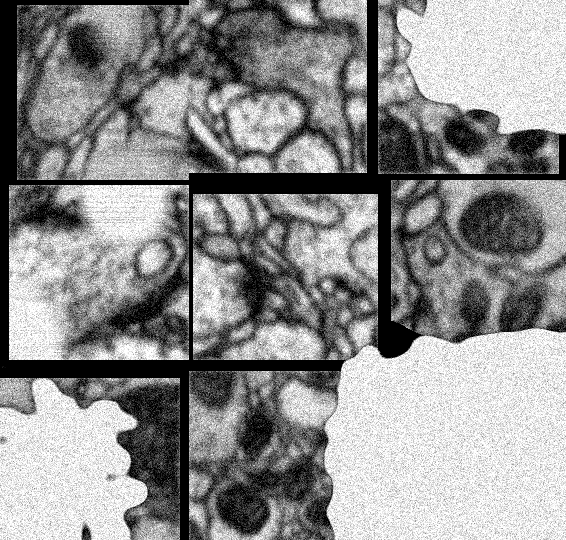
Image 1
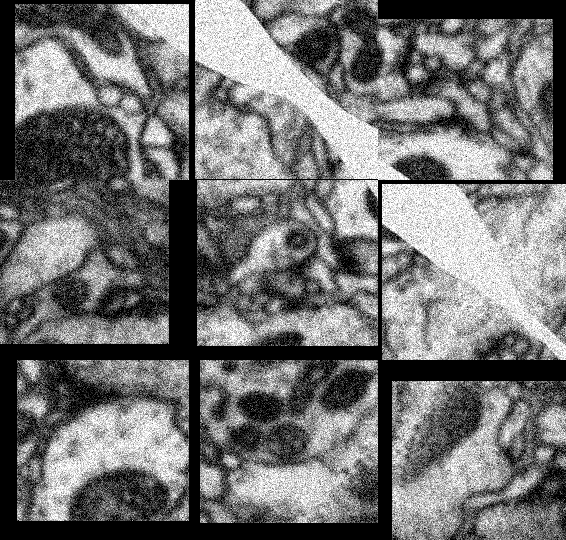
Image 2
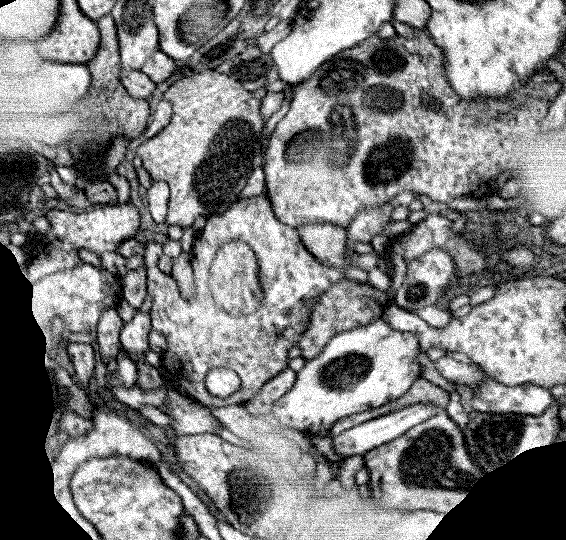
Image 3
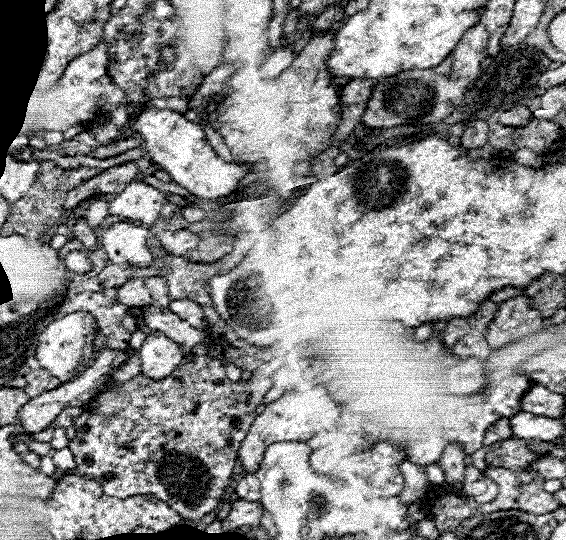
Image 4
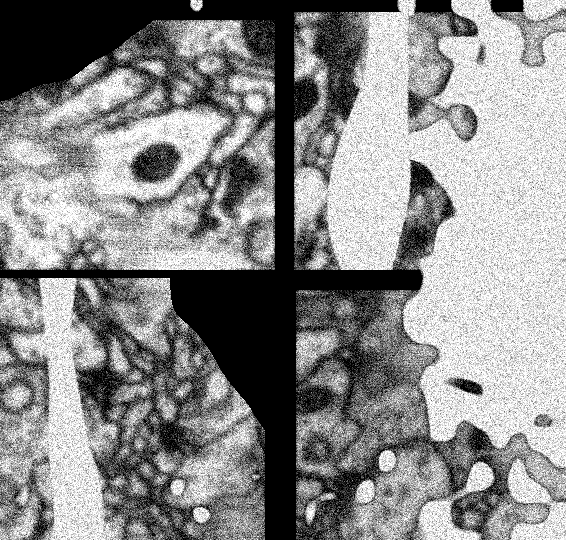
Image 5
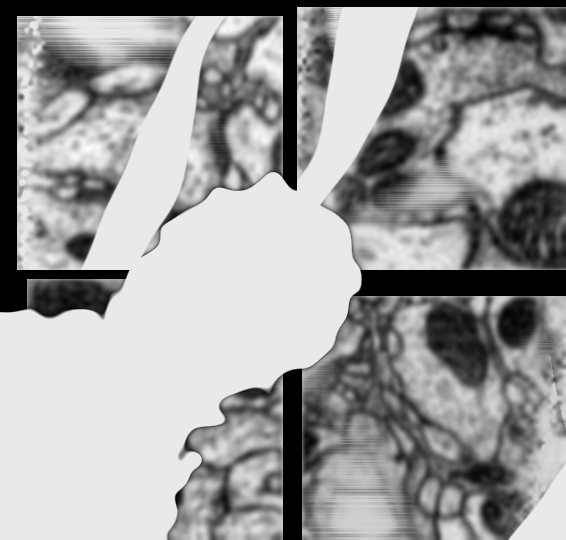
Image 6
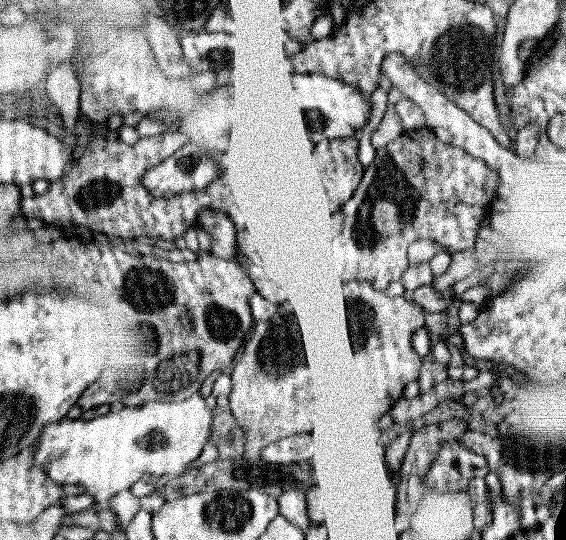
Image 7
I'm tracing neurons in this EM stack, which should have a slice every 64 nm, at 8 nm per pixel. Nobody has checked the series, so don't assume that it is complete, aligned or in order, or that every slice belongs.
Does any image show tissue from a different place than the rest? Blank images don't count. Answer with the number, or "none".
4

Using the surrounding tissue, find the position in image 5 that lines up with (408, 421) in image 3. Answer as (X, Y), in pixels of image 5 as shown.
(78, 103)

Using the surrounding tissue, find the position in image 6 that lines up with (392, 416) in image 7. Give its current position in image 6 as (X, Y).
(415, 419)

